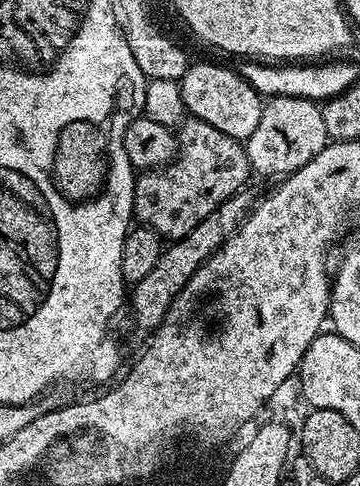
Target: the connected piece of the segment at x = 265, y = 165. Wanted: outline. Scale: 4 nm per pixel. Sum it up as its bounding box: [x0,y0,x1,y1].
[244,96,330,179]

